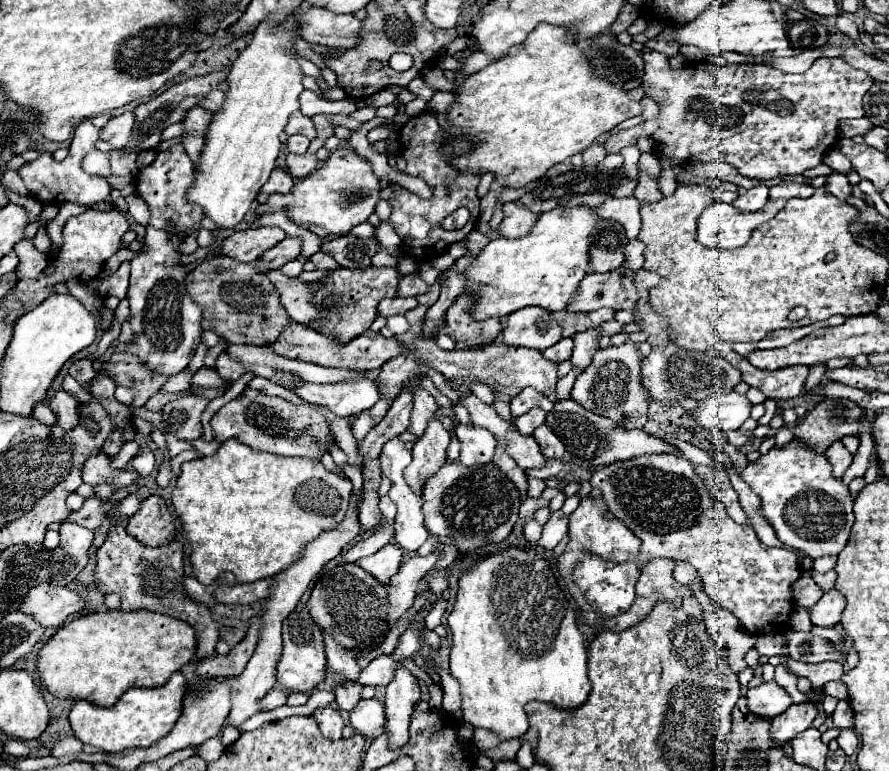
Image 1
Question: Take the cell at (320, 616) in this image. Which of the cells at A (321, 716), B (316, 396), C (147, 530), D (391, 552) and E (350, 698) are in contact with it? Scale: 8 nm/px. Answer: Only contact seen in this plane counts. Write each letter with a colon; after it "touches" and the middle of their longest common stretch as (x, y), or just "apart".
A: apart
B: apart
C: apart
D: touches (371, 574)
E: apart

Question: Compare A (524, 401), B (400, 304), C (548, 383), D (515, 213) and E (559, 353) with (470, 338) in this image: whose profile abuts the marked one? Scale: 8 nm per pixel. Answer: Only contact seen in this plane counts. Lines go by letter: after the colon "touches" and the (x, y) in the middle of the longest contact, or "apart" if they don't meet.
A: apart
B: apart
C: touches (478, 346)
D: apart
E: apart

